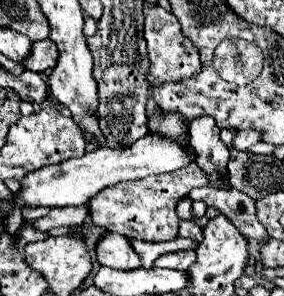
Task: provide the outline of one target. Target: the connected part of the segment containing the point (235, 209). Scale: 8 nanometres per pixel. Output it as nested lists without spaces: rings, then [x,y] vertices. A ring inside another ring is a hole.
[[[212,186],[194,188],[194,190],[190,190],[188,196],[192,200],[206,202],[206,206],[218,208],[244,236],[258,238],[262,242],[268,240],[264,226],[258,222],[254,200],[250,200],[250,196],[246,196],[234,188],[220,190],[220,188],[212,188]]]

